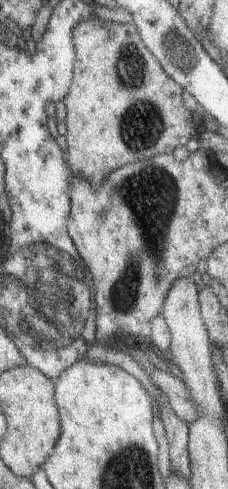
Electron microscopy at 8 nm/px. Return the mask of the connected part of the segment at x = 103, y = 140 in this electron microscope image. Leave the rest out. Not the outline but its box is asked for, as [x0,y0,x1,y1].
[61,17,195,189]

